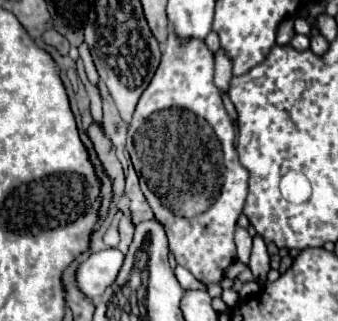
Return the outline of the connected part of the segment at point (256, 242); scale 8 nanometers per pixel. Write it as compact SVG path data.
M259 233L253 237L249 269L255 275L255 279L263 285L263 279L265 279L265 275L269 271L269 253L267 253L267 245L265 245L263 237L259 237Z

